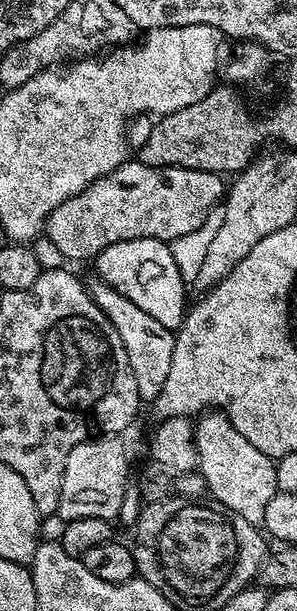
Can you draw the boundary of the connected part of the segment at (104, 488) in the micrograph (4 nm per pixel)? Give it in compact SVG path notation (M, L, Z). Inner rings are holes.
M90 437L75 445L67 453L67 465L63 469L63 489L57 515L68 521L77 518L103 518L116 520L121 513L125 489L130 482L129 459L125 447L117 437Z

